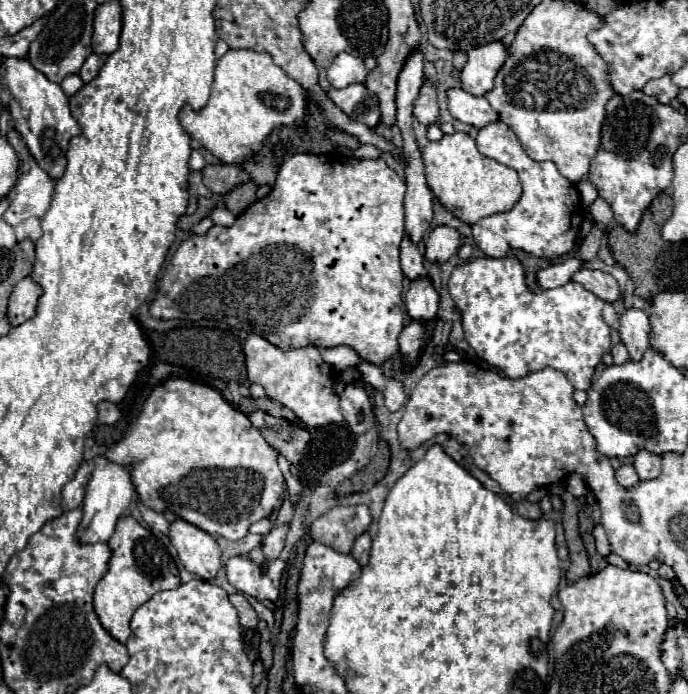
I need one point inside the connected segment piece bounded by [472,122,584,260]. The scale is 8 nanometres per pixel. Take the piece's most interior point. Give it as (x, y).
(545, 221)

